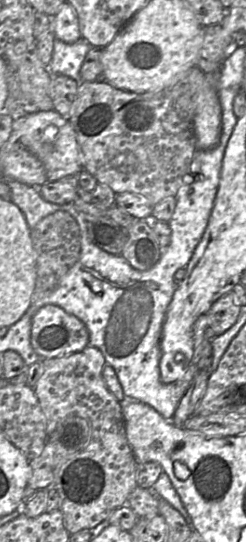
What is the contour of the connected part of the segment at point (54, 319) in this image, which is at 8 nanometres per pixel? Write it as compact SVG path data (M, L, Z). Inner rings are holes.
M47 304L32 318L31 345L41 359L70 355L89 345L89 332L79 318Z

